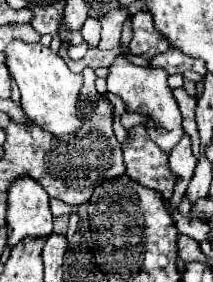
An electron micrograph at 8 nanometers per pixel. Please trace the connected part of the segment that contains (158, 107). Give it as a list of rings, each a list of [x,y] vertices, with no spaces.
[[[119,55],[113,61],[113,65],[109,67],[109,77],[107,77],[107,91],[119,95],[125,101],[127,111],[143,113],[155,121],[149,125],[149,129],[153,133],[153,141],[165,153],[169,153],[185,133],[181,127],[181,111],[177,107],[171,87],[167,85],[167,79],[169,79],[169,73],[165,69],[153,67],[153,65],[147,65],[147,67],[135,65],[135,63],[131,63],[129,57],[123,57],[123,55]]]

